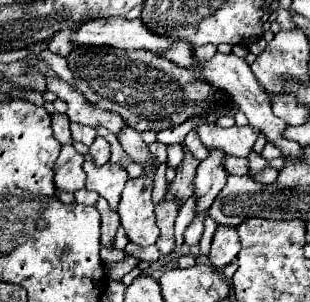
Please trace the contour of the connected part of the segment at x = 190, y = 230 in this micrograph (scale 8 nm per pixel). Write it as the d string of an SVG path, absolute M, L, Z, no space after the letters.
M195 216L195 220L187 226L187 230L185 230L185 234L183 234L183 242L185 242L187 246L199 244L201 234L203 234L203 218L205 218L205 216Z

